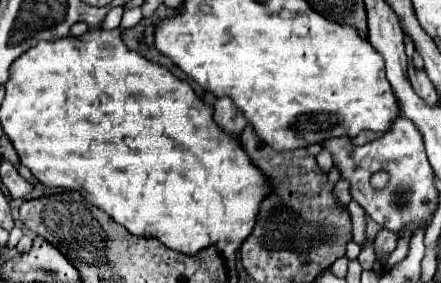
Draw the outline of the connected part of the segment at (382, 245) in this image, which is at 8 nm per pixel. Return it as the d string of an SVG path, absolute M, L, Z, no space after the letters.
M380 230L380 232L376 234L376 240L374 240L374 248L376 248L376 252L378 252L378 258L384 258L384 256L392 254L394 248L396 248L396 242L398 242L398 238L396 238L394 232L390 232L390 230Z

